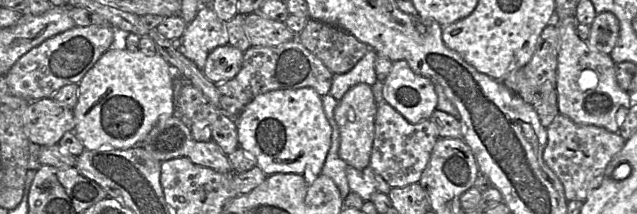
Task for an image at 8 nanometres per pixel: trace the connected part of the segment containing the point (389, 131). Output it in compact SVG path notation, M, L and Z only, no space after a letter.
M383 101L377 106L369 166L379 173L391 188L418 183L438 138L435 126L429 119L411 124L386 101Z

